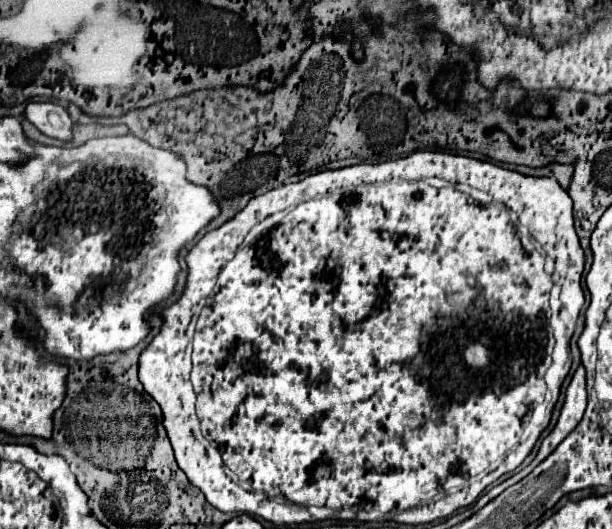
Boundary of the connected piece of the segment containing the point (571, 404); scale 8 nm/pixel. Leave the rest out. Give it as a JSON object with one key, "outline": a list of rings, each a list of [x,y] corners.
{"outline":[[[581,365],[581,367],[575,371],[573,379],[571,379],[571,385],[569,385],[567,395],[565,395],[565,405],[563,405],[563,409],[561,409],[561,417],[559,417],[555,429],[549,433],[549,437],[543,439],[541,449],[539,449],[535,461],[533,461],[529,467],[525,467],[523,471],[519,471],[519,473],[517,473],[517,479],[515,479],[515,475],[511,477],[513,483],[515,483],[515,481],[521,481],[533,467],[537,467],[541,461],[545,461],[545,459],[557,449],[557,445],[579,425],[579,421],[583,419],[585,407],[587,407],[585,369],[583,369],[583,365]]]}

